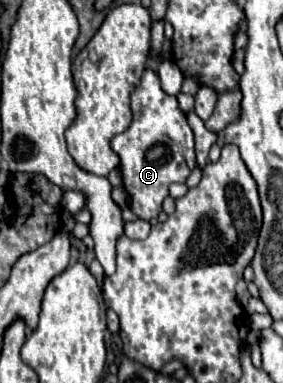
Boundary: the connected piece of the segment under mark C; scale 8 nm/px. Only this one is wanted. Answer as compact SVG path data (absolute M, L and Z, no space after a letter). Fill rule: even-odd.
M150 68L144 70L140 84L132 92L132 114L134 114L134 118L132 118L130 128L126 132L118 134L116 138L112 138L112 150L120 158L120 172L122 172L122 178L124 178L124 188L130 196L132 212L142 220L152 220L162 210L162 200L168 196L168 186L172 182L186 182L186 178L190 176L192 168L188 166L186 158L192 158L192 156L190 156L190 152L186 154L184 146L194 144L194 136L192 136L192 130L186 122L186 114L178 106L176 96L170 96L160 88L160 78Z

